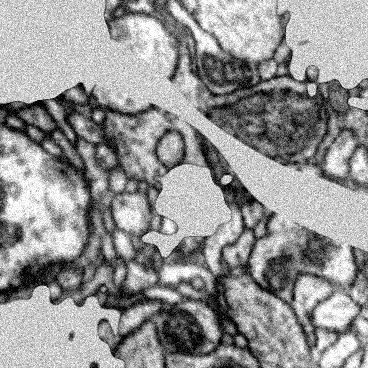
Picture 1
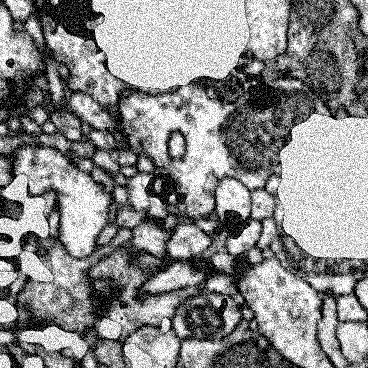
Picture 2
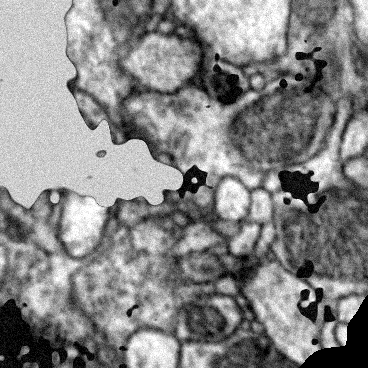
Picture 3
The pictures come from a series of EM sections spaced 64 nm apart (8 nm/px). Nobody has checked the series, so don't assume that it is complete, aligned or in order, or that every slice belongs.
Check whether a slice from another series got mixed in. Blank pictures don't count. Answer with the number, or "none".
none

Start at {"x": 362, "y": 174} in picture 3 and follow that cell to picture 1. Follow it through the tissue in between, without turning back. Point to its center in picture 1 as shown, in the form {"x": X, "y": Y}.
{"x": 360, "y": 164}

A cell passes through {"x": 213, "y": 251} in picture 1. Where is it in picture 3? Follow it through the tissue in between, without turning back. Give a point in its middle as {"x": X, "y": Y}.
{"x": 232, "y": 201}

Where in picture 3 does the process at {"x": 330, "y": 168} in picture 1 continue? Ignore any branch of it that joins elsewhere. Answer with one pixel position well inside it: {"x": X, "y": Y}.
{"x": 358, "y": 134}

